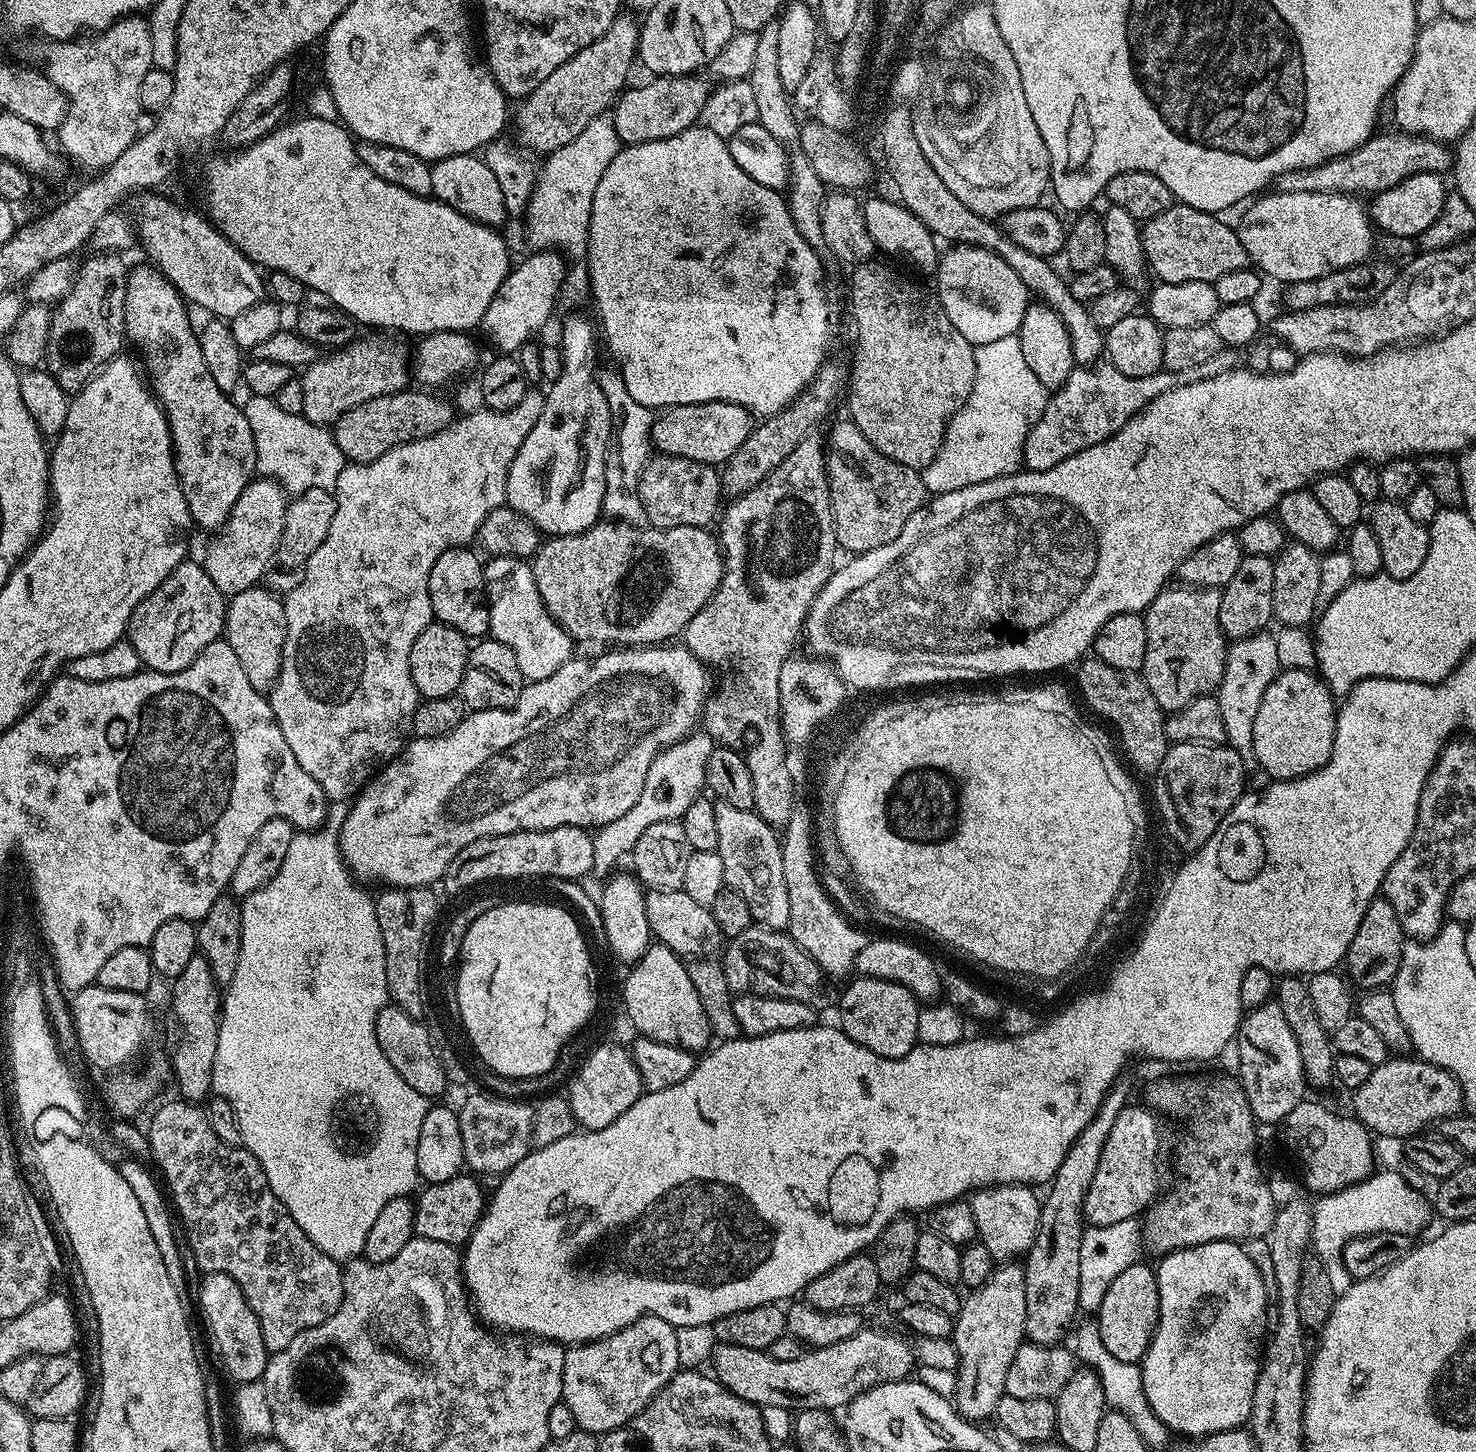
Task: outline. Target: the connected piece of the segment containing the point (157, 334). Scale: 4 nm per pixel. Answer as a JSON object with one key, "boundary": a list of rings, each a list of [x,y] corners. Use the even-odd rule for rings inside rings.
{"boundary":[[[148,262],[143,263],[137,268],[133,267],[128,273],[124,334],[127,343],[133,344],[144,355],[143,371],[150,377],[152,395],[159,400],[160,407],[164,409],[168,419],[176,473],[192,515],[192,523],[197,529],[219,530],[230,518],[230,510],[234,510],[234,502],[238,502],[238,494],[242,494],[242,490],[246,490],[246,486],[254,478],[256,472],[254,434],[250,430],[250,422],[246,418],[243,407],[239,403],[235,404],[232,401],[233,397],[221,390],[218,382],[214,382],[210,370],[206,370],[206,358],[202,358],[200,337],[194,328],[192,332],[192,320],[188,317],[190,308],[184,297],[165,278],[159,268]]]}

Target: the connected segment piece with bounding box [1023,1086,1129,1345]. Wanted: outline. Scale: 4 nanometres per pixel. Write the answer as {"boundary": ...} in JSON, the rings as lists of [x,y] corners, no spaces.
{"boundary":[[[1113,1086],[1104,1096],[1102,1106],[1086,1130],[1074,1138],[1074,1146],[1066,1150],[1062,1166],[1052,1176],[1047,1185],[1048,1197],[1043,1197],[1040,1206],[1040,1221],[1034,1242],[1023,1261],[1026,1278],[1026,1326],[1024,1335],[1031,1343],[1059,1345],[1064,1339],[1064,1328],[1072,1324],[1072,1319],[1081,1311],[1079,1306],[1078,1265],[1081,1255],[1082,1236],[1086,1229],[1083,1214],[1084,1199],[1090,1182],[1098,1168],[1098,1158],[1102,1156],[1102,1146],[1114,1126],[1114,1118],[1129,1103],[1128,1096]]]}

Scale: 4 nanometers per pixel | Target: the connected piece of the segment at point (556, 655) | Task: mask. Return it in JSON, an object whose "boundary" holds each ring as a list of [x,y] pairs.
{"boundary":[[[518,556],[491,557],[484,565],[484,588],[488,592],[488,613],[490,614],[488,631],[491,639],[502,642],[502,646],[510,646],[510,650],[514,650],[514,658],[518,658],[518,670],[522,670],[525,681],[550,678],[554,670],[558,670],[568,660],[573,659],[574,641],[566,629],[546,610],[538,594],[538,586],[534,582],[531,563],[525,562]]]}

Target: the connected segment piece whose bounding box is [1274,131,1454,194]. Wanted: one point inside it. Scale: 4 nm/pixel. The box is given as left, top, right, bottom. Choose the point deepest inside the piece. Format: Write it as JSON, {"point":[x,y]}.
{"point":[1383,161]}

